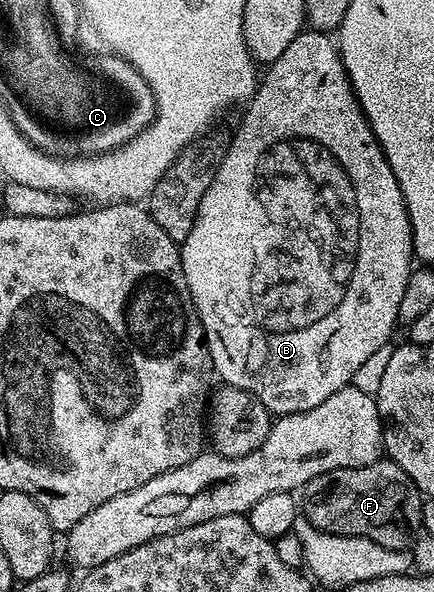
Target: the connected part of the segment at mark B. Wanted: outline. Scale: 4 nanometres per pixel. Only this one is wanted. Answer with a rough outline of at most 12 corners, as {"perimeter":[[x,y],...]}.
{"perimeter":[[326,34],[264,70],[183,275],[311,411],[390,344],[403,191]]}

